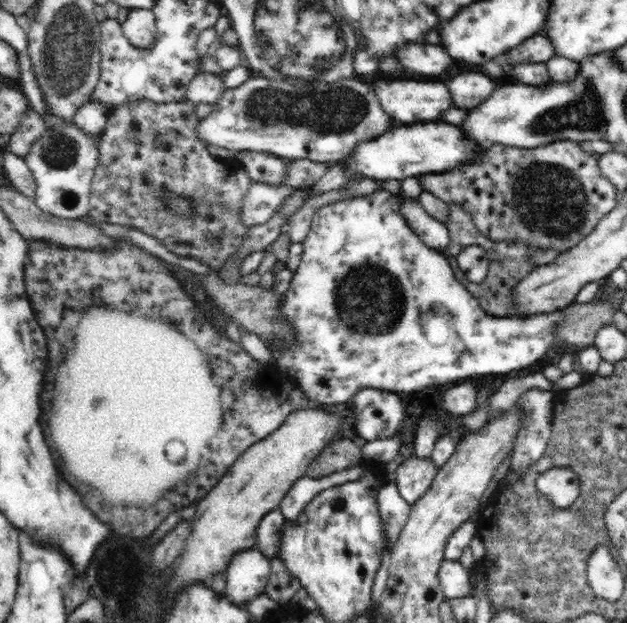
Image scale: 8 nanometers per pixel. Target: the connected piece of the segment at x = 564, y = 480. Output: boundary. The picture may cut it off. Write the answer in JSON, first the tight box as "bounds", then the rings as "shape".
{"bounds":[535,467,581,509],"shape":[[[554,467],[540,473],[535,480],[536,490],[542,492],[555,507],[567,509],[579,498],[581,479],[572,468]]]}

